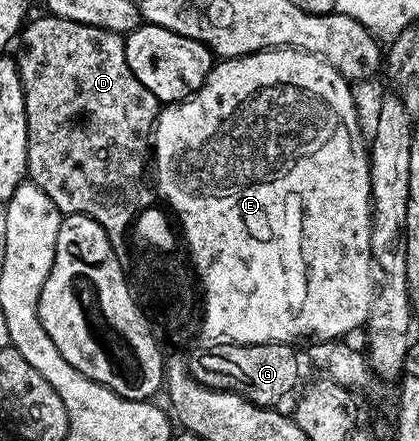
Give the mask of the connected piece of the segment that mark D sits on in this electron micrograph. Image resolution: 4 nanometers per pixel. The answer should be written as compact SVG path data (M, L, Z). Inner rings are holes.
M45 16L45 17L46 17L46 18L38 18L38 19L36 19L36 20L35 20L35 22L33 22L33 20L30 20L30 21L27 21L27 22L26 22L26 23L25 23L25 26L24 26L24 29L23 29L23 30L22 30L22 31L21 31L21 34L20 34L20 43L21 43L21 42L22 42L22 51L20 51L20 52L19 52L19 54L16 54L16 61L17 61L17 64L18 64L18 75L19 75L19 76L20 76L20 80L21 80L21 81L22 81L22 91L23 91L23 92L24 92L24 100L25 100L25 118L26 118L26 139L27 139L27 140L28 140L28 146L29 146L29 150L28 150L28 156L27 156L27 157L26 157L26 164L27 164L27 167L28 167L28 178L29 178L29 181L32 181L32 182L35 182L35 184L36 184L36 185L37 185L37 186L38 186L38 187L40 187L40 189L41 189L41 190L43 190L43 191L44 191L44 192L45 192L45 193L46 193L46 194L47 194L47 195L48 195L48 197L49 197L49 198L50 198L50 199L51 199L51 200L52 200L52 204L56 204L56 208L57 208L57 209L58 209L58 210L60 210L60 211L62 211L62 213L63 213L63 215L67 215L67 214L87 214L87 216L88 216L88 217L89 217L89 218L94 218L94 219L96 219L96 221L97 221L97 222L99 222L99 223L100 223L100 224L101 224L101 226L102 226L102 227L103 227L103 228L104 228L104 229L106 229L106 234L107 234L107 235L109 235L109 237L110 237L110 243L112 243L112 245L113 245L113 246L115 246L115 247L118 247L118 246L119 246L119 244L121 244L121 243L122 243L122 241L123 241L123 240L124 240L124 234L123 234L123 229L124 229L124 227L125 227L125 225L126 225L126 223L127 223L127 222L129 222L129 221L134 221L134 219L135 219L135 218L136 218L136 217L137 217L137 215L138 215L138 212L139 212L139 210L141 210L141 209L143 209L143 206L144 206L144 202L142 202L142 186L141 186L141 184L140 184L140 183L138 183L138 181L140 181L140 180L141 180L141 178L142 178L142 173L144 173L144 172L145 172L145 170L146 170L146 173L147 173L147 170L148 170L148 158L147 158L147 162L146 162L146 146L147 146L147 144L148 144L148 140L149 140L149 138L150 138L150 141L151 141L151 138L152 138L152 132L151 132L151 131L153 131L153 130L154 130L154 129L155 129L155 126L156 126L156 123L157 123L157 121L158 121L158 112L159 112L159 109L160 109L160 103L159 103L159 101L158 101L158 98L157 98L157 97L156 97L156 96L152 96L152 92L148 92L148 88L144 88L144 84L140 84L140 80L137 80L137 79L136 79L136 74L135 74L135 73L134 73L134 72L132 72L132 68L128 68L128 60L127 60L127 54L126 54L126 44L125 44L125 41L124 41L124 38L123 38L123 35L120 35L120 34L113 34L113 32L111 32L111 31L110 31L110 30L105 30L105 29L104 29L104 28L100 28L100 27L99 27L99 26L89 26L89 25L88 25L88 24L80 24L80 23L79 23L79 22L73 22L73 21L72 21L72 20L64 20L64 19L63 19L63 18L55 18L55 17L53 17L53 16ZM62 118L82 118L82 128L84 128L84 130L78 130L78 140L76 140L76 138L71 138L71 139L70 139L70 138L68 138L68 142L66 142L66 138L62 138Z

